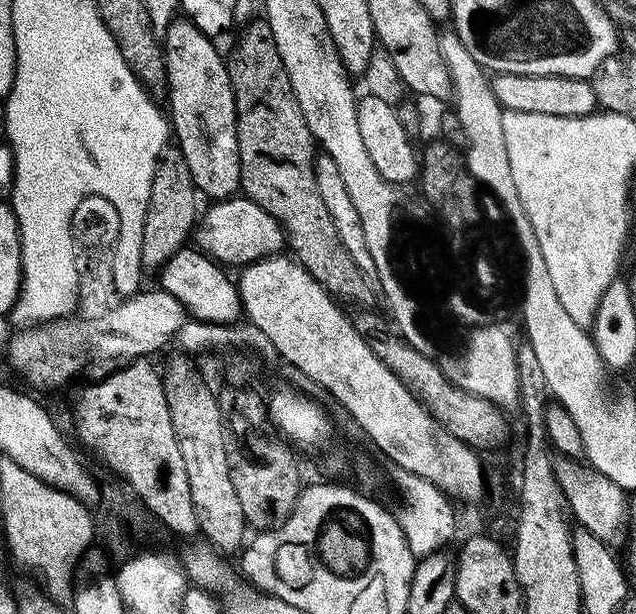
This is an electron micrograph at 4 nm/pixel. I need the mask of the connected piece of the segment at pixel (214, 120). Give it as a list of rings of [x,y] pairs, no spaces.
[[[188,17],[173,19],[163,38],[172,139],[181,149],[198,193],[213,202],[228,200],[241,186],[237,107],[228,63],[214,45],[214,37],[205,36]]]

